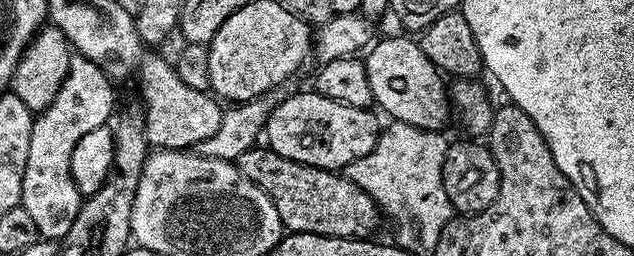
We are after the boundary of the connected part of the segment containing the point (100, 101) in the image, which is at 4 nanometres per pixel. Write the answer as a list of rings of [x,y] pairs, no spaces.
[[[80,55],[70,56],[69,74],[67,79],[63,79],[63,87],[59,87],[59,95],[55,95],[53,102],[43,112],[34,116],[31,147],[27,147],[27,167],[23,171],[20,206],[31,215],[42,238],[65,238],[67,231],[71,231],[71,223],[75,223],[75,215],[79,215],[83,198],[79,187],[75,187],[75,179],[71,179],[71,155],[75,152],[75,143],[79,143],[87,131],[95,131],[95,127],[106,124],[114,116],[113,89],[114,82],[98,65],[91,63],[91,59]]]

